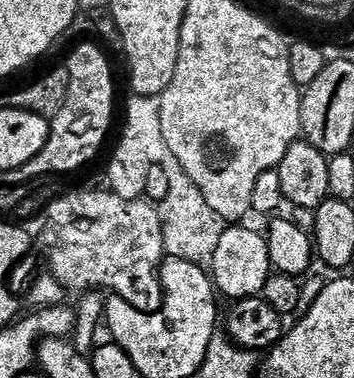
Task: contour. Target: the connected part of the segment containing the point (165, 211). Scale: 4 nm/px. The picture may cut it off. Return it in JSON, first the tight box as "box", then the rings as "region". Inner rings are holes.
{"box":[158,162,228,268],"region":[[[168,162],[166,168],[171,182],[169,194],[163,203],[158,204],[163,230],[163,250],[172,259],[189,261],[193,265],[206,268],[213,253],[217,253],[217,244],[221,241],[221,233],[228,229],[228,220],[223,219],[221,213],[213,213],[213,209],[209,209],[205,197],[201,197],[199,190],[191,186],[189,177],[179,163]]]}

